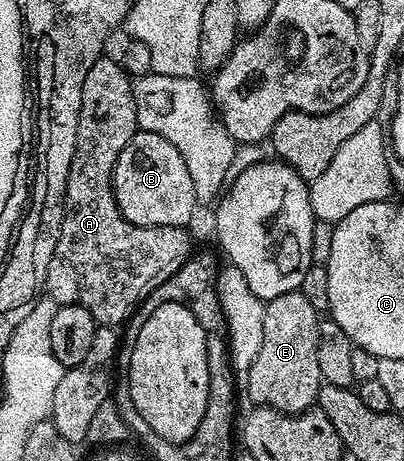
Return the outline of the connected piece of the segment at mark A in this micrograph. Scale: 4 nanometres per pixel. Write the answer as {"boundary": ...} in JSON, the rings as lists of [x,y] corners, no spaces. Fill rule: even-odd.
{"boundary":[[[103,55],[91,63],[91,71],[87,71],[87,79],[83,79],[75,155],[65,184],[65,214],[43,282],[44,292],[58,305],[87,307],[101,327],[124,326],[145,297],[151,295],[155,287],[171,279],[171,275],[175,275],[175,271],[179,271],[179,267],[183,267],[195,252],[188,228],[139,227],[119,211],[113,194],[113,168],[123,147],[127,147],[138,131],[133,81],[120,60],[113,58],[112,61],[109,55]]]}

